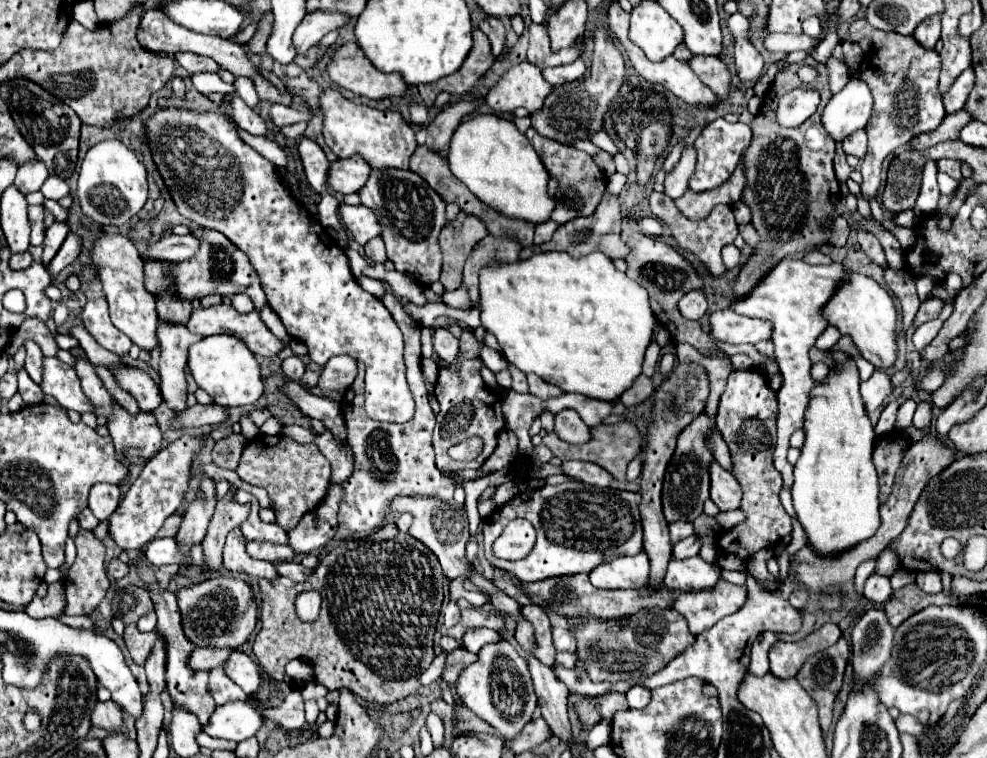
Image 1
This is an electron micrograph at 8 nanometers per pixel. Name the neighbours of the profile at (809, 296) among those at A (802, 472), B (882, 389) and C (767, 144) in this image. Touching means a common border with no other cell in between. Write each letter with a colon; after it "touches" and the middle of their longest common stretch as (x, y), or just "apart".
A: touches (809, 402)
B: apart
C: touches (760, 280)

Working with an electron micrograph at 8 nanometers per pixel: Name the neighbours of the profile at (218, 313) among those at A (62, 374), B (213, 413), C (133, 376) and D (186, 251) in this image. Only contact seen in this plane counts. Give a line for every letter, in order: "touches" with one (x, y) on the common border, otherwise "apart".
A: apart
B: apart
C: apart
D: apart

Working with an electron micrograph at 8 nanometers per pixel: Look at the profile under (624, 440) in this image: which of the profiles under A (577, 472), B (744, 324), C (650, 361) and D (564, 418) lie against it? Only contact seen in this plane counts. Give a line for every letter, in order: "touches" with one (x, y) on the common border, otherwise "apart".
A: touches (593, 463)
B: apart
C: apart
D: touches (572, 443)

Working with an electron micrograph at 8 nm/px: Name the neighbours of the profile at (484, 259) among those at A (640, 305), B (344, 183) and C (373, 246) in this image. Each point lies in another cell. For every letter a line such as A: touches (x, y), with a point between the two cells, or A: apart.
A: touches (484, 267)
B: apart
C: apart

